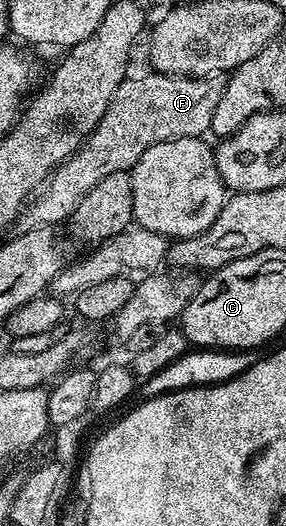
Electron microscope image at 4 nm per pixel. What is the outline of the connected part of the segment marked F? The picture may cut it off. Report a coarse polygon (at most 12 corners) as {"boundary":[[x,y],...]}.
{"boundary":[[147,73],[116,87],[18,233],[69,222],[148,147],[202,137],[221,76]]}

